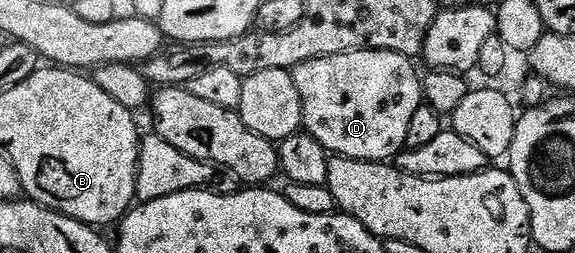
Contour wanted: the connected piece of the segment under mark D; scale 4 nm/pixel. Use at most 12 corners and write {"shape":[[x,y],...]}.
{"shape":[[350,50],[291,70],[303,130],[387,162],[424,105],[416,63]]}

